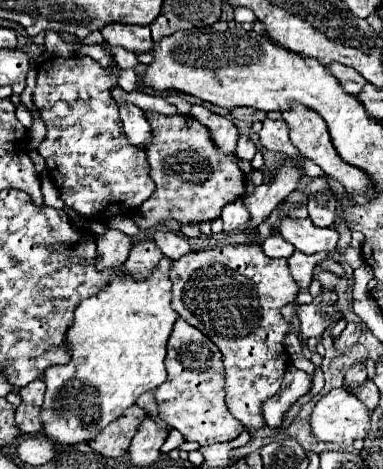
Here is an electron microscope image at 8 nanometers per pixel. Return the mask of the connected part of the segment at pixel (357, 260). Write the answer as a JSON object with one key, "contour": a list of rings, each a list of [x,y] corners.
{"contour":[[[347,247],[345,253],[343,253],[343,259],[353,267],[361,267],[363,265],[363,255],[361,255],[361,249],[353,249],[353,247]]]}

